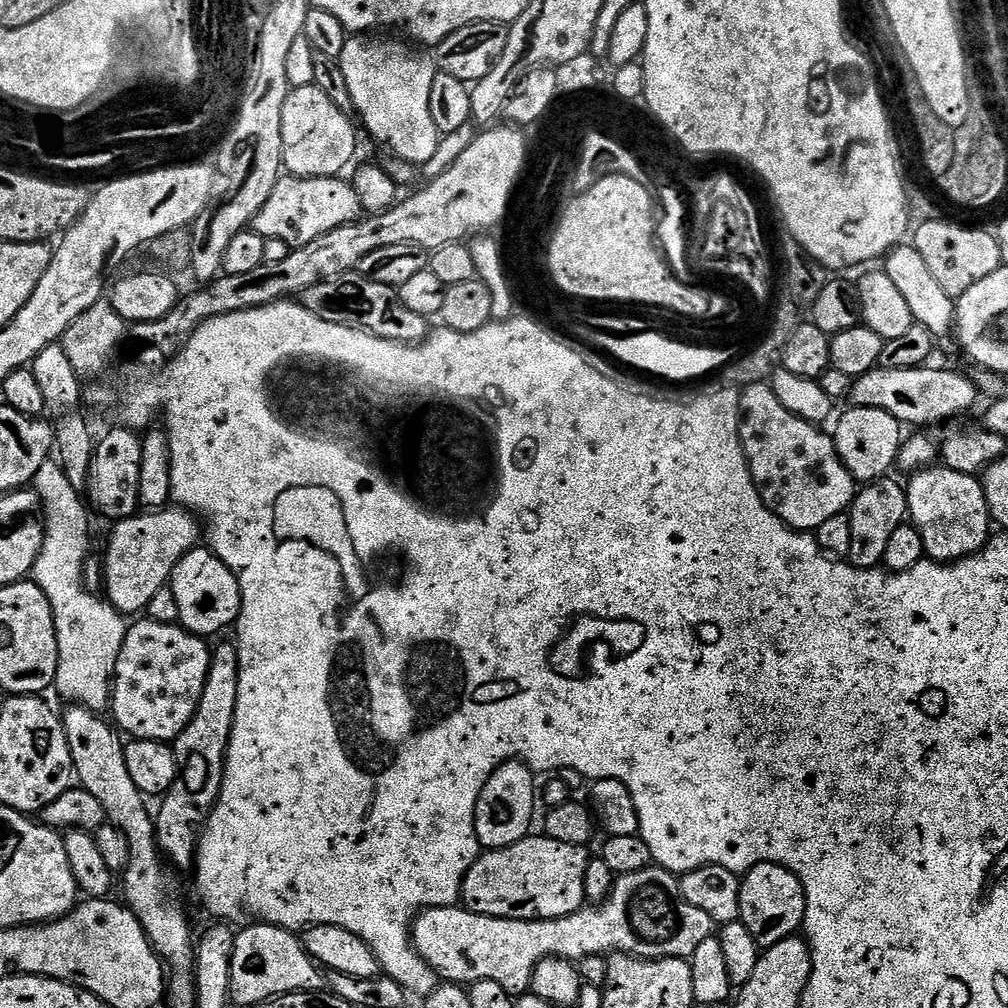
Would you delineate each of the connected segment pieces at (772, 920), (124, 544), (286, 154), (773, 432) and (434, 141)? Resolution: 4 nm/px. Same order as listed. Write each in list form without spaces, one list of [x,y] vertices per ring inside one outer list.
[[[759,864],[743,873],[740,882],[740,897],[738,898],[738,910],[740,911],[738,920],[744,925],[754,942],[761,950],[774,946],[782,942],[788,936],[797,935],[801,931],[804,923],[804,911],[806,910],[806,900],[804,898],[804,887],[797,876],[790,870],[786,870],[777,864]]]
[[[176,506],[144,510],[139,514],[115,521],[108,536],[108,549],[102,559],[102,588],[106,599],[117,612],[143,613],[150,598],[158,594],[172,579],[174,566],[188,551],[197,547],[202,528],[193,513]]]
[[[315,84],[293,88],[281,114],[282,150],[280,159],[287,175],[305,178],[339,177],[356,152],[356,132],[344,114]]]
[[[771,383],[752,384],[740,394],[740,441],[744,457],[752,475],[754,486],[766,505],[782,523],[797,532],[815,533],[822,522],[847,513],[853,496],[858,491],[857,481],[846,470],[836,452],[836,441],[815,424],[807,424],[802,418],[790,414],[774,394]]]
[[[352,34],[345,39],[344,49],[339,58],[339,66],[346,80],[346,88],[353,99],[355,115],[360,116],[364,128],[380,144],[388,144],[391,155],[397,160],[404,160],[411,166],[421,166],[428,162],[439,146],[442,134],[430,118],[430,82],[434,82],[437,67],[420,52],[411,52],[407,43],[396,38],[375,40],[372,34]]]

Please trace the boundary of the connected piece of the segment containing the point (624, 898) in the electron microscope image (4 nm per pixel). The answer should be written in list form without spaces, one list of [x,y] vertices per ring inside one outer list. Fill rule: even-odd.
[[[649,866],[634,874],[615,877],[612,891],[599,906],[585,906],[574,914],[553,920],[494,918],[474,914],[463,906],[425,908],[412,922],[410,943],[441,981],[461,986],[471,986],[479,980],[498,982],[502,990],[516,998],[531,989],[534,966],[543,960],[555,958],[579,962],[584,956],[605,954],[638,956],[642,960],[688,960],[713,932],[710,914],[698,910],[698,906],[690,906],[690,902],[682,898],[679,879],[665,868]]]

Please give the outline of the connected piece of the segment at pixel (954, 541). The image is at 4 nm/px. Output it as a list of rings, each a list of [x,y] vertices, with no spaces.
[[[929,466],[911,473],[909,480],[912,481],[906,484],[908,516],[918,534],[922,534],[927,559],[951,562],[984,549],[990,539],[988,527],[993,527],[994,521],[988,514],[983,483],[976,476],[943,466]]]

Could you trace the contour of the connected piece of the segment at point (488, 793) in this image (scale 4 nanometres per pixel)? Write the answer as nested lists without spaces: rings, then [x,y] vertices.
[[[508,760],[506,763],[500,764],[494,770],[494,774],[490,774],[490,778],[486,778],[486,786],[482,786],[474,810],[474,830],[481,849],[505,848],[513,844],[515,840],[524,839],[526,834],[533,831],[532,796],[534,800],[534,788],[532,792],[532,779],[534,779],[532,769],[521,764],[519,760]]]

